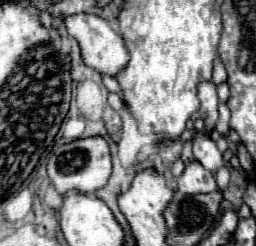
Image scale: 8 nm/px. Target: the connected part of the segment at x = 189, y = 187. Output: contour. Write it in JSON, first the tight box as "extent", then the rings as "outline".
{"extent":[179,161,217,195],"outline":[[[193,161],[185,167],[183,175],[179,177],[179,193],[183,195],[199,195],[199,193],[211,193],[217,189],[215,177],[211,171],[207,171],[199,161]]]}

